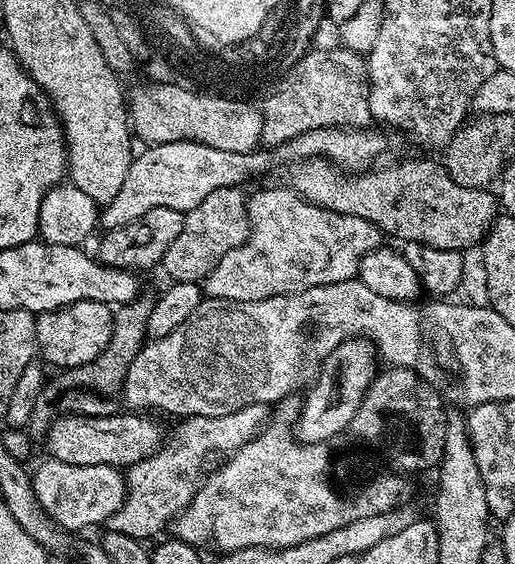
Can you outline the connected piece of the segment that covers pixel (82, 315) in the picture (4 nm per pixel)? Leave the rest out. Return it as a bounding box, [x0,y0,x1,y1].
[35,301,114,369]

